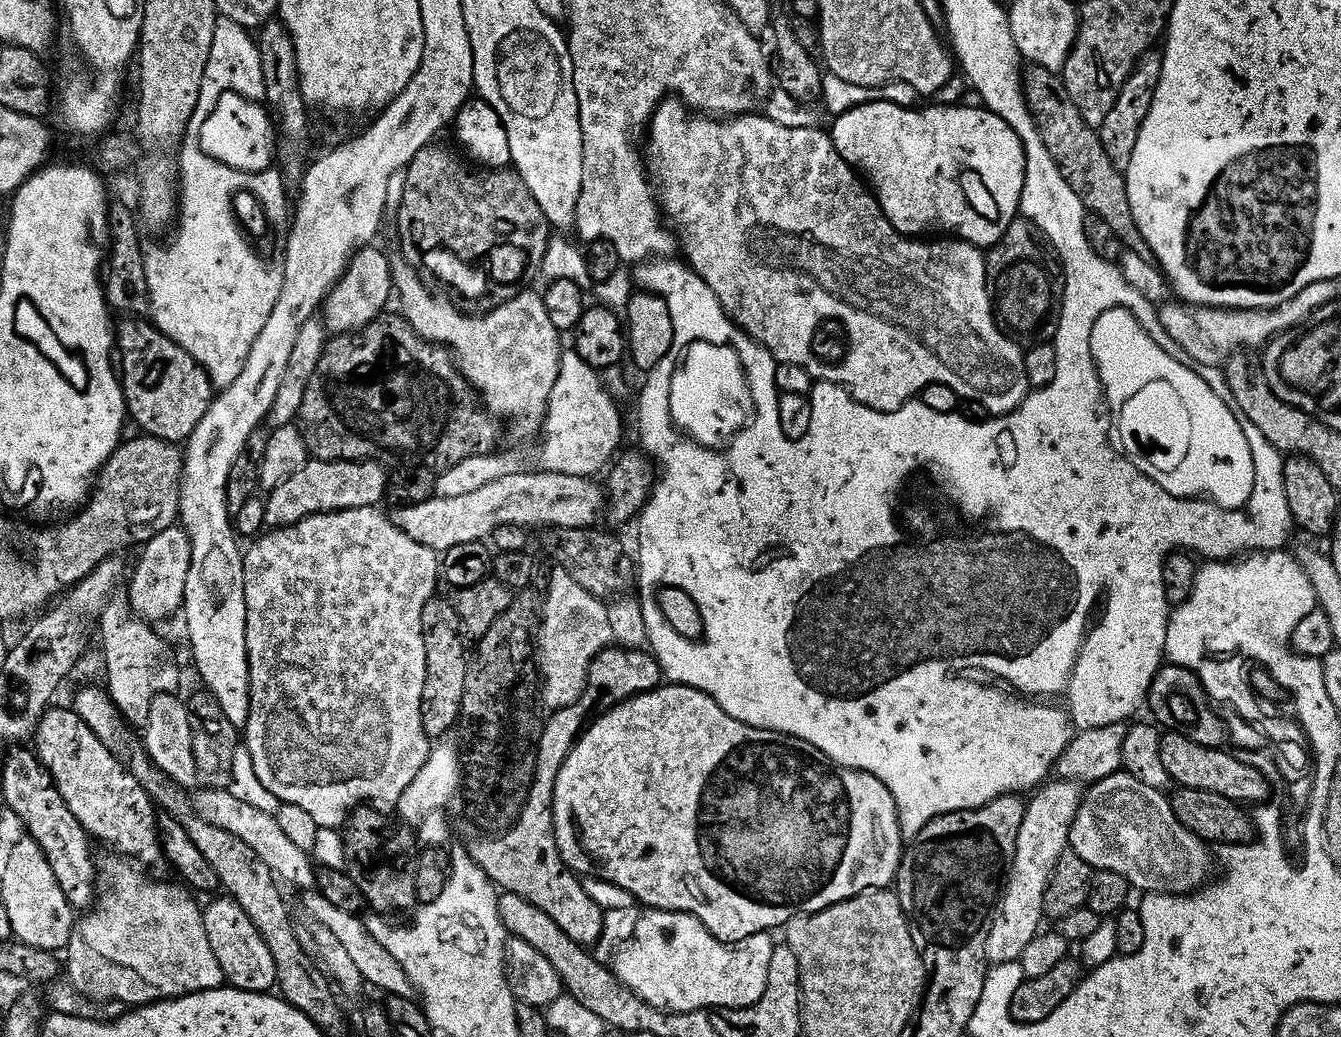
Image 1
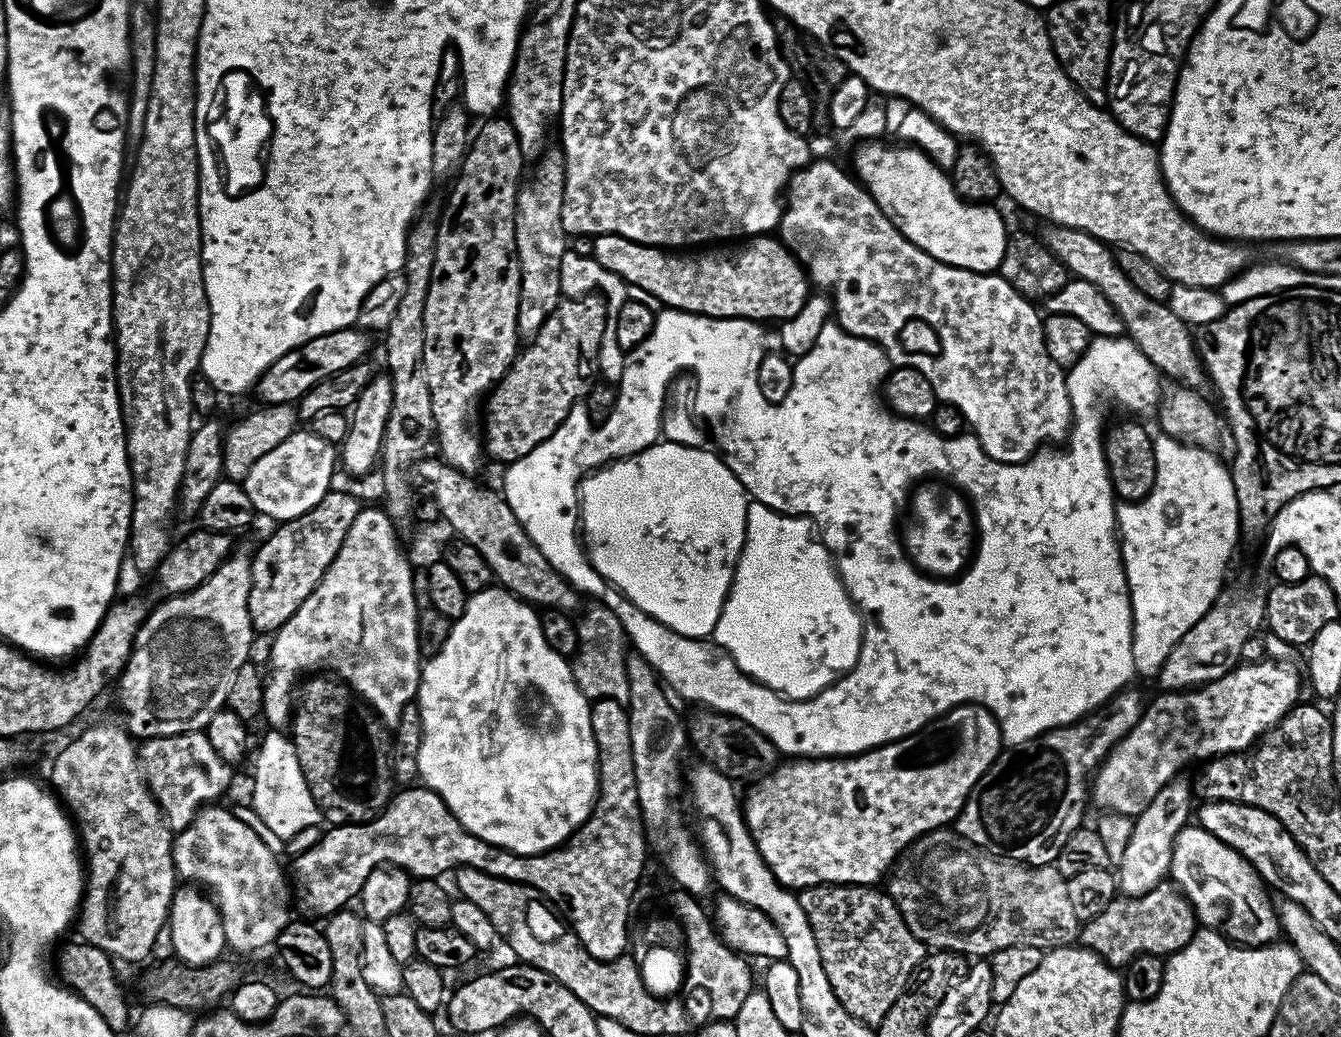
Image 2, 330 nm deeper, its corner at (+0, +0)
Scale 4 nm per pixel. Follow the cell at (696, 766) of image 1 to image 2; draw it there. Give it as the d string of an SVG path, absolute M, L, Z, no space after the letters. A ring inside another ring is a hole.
M959 704L957 708L951 708L949 712L945 712L931 726L925 727L911 736L905 736L903 740L894 740L890 744L881 744L879 748L873 748L869 751L843 758L788 758L785 759L785 764L783 762L777 763L775 767L765 771L751 785L753 788L749 790L748 797L743 797L742 815L744 823L747 824L748 833L752 836L756 846L762 846L762 842L764 842L764 853L762 853L762 848L756 848L758 854L764 859L766 866L774 874L776 881L789 890L815 888L823 884L876 886L881 883L882 878L889 875L890 869L897 863L895 861L896 855L915 836L920 836L923 832L932 832L935 828L942 827L943 824L951 825L955 821L956 815L962 810L965 802L968 801L970 790L978 782L978 778L982 778L984 771L996 761L996 757L1000 755L1001 751L1002 737L996 717L980 704Z

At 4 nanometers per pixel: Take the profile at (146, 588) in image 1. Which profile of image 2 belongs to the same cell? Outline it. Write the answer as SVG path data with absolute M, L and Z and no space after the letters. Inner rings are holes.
M296 429L288 439L258 458L242 482L257 513L267 514L272 522L284 523L304 515L333 487L334 468L338 466L337 445L306 430Z

